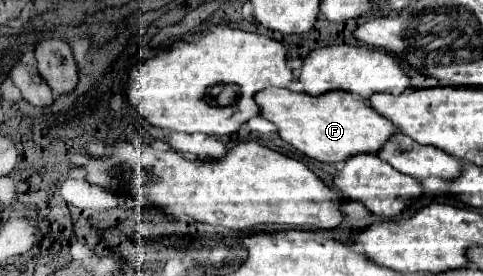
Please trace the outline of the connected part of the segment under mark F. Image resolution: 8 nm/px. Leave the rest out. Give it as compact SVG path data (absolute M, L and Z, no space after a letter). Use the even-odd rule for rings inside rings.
M272 87L256 99L260 101L260 109L264 109L262 117L278 127L278 133L286 143L322 163L342 163L358 153L378 153L384 143L400 131L392 121L376 113L364 99L358 99L352 93L326 93L324 97L312 97Z

